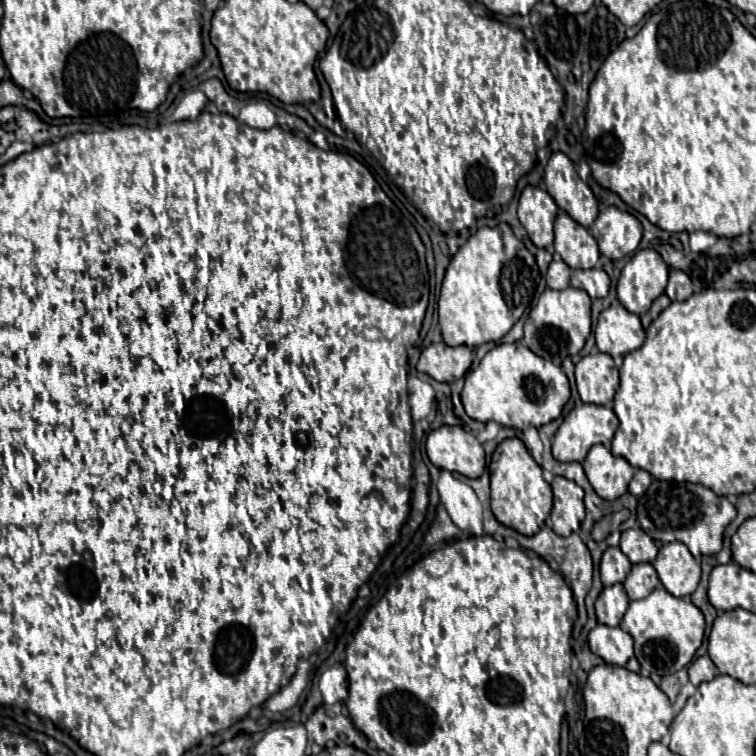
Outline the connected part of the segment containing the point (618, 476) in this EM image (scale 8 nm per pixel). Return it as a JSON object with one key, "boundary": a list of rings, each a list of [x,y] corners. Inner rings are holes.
{"boundary":[[[602,444],[590,448],[584,460],[584,470],[594,492],[610,502],[628,492],[630,478],[634,476],[634,468],[624,458],[612,456]]]}

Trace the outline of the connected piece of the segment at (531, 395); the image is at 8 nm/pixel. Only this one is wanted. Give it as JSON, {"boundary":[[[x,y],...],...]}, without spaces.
{"boundary":[[[522,342],[494,346],[480,360],[478,368],[466,374],[466,382],[464,382],[464,390],[462,390],[462,404],[464,404],[466,414],[472,420],[478,420],[478,422],[484,422],[484,424],[486,422],[498,422],[500,426],[516,428],[516,430],[526,430],[530,426],[540,428],[540,426],[560,418],[568,400],[570,400],[570,384],[568,384],[568,378],[566,378],[564,370],[560,366],[556,366],[554,362],[536,356]]]}

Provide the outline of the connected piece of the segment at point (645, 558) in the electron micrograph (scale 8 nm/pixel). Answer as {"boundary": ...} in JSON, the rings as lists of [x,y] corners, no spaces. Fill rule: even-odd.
{"boundary":[[[632,528],[632,530],[622,532],[620,550],[630,558],[632,564],[654,562],[656,552],[658,552],[654,540],[642,528]]]}

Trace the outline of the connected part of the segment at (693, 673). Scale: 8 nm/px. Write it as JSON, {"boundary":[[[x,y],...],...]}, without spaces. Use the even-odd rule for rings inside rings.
{"boundary":[[[708,656],[696,658],[696,660],[690,664],[690,668],[688,668],[688,676],[690,676],[690,682],[692,682],[694,686],[700,686],[702,682],[712,680],[716,674],[718,674],[718,672],[716,672],[716,666],[714,666],[714,662],[710,662]]]}

